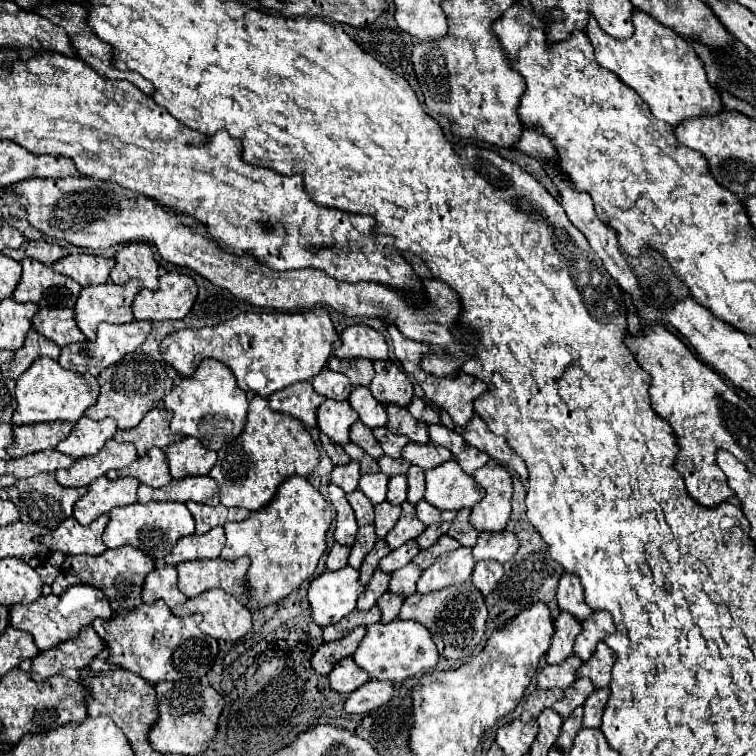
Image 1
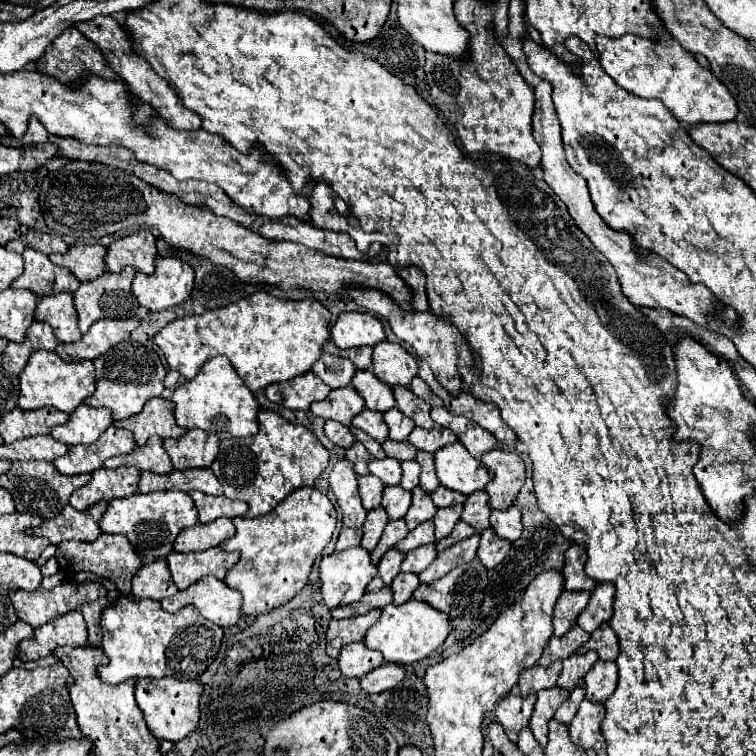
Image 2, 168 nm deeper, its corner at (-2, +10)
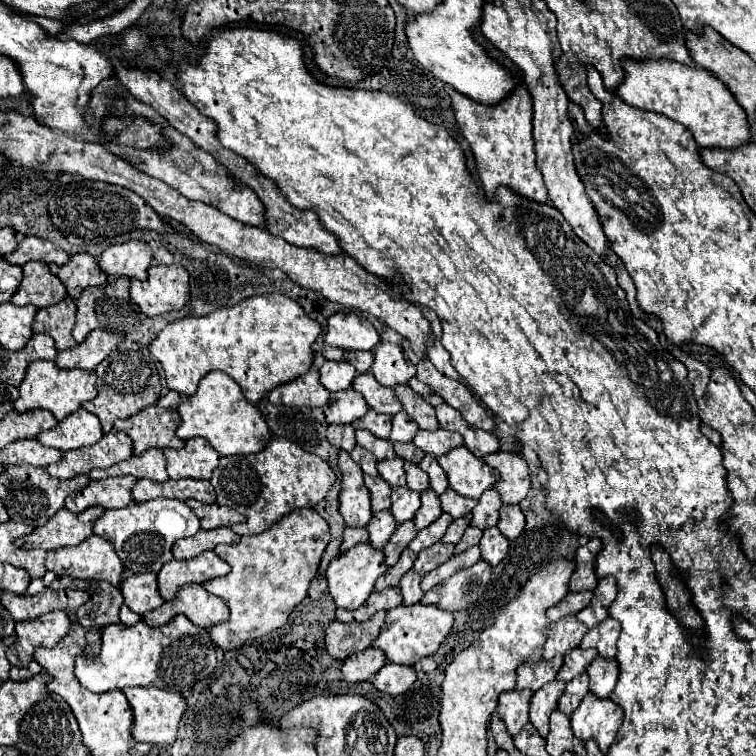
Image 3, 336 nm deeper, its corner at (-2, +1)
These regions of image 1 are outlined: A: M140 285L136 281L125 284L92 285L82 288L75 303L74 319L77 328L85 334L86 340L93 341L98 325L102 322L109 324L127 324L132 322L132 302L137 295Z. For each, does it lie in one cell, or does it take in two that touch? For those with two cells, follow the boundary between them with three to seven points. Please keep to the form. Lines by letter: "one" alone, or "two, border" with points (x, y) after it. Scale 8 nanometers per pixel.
A: one

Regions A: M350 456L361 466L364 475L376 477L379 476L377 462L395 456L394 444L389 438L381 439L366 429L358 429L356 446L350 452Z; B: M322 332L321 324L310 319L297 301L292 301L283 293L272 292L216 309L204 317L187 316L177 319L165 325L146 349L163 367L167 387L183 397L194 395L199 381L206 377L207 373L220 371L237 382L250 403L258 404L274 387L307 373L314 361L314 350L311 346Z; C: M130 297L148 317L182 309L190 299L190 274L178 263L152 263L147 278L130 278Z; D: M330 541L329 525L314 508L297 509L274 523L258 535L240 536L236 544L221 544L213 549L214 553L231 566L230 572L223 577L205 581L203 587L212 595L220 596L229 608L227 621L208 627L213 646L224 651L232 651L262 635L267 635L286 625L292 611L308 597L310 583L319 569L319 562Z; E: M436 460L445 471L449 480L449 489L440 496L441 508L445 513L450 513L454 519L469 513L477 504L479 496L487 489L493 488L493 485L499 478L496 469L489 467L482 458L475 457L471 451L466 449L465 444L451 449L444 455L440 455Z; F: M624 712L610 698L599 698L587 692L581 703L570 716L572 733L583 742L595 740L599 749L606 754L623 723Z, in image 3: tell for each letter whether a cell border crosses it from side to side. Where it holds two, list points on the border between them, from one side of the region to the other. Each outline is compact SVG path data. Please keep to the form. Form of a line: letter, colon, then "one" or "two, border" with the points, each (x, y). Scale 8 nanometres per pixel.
A: two, border (356, 445), (358, 444), (366, 448), (377, 461)
B: one
C: one
D: one
E: two, border (449, 488), (452, 488), (460, 495), (477, 499)
F: one

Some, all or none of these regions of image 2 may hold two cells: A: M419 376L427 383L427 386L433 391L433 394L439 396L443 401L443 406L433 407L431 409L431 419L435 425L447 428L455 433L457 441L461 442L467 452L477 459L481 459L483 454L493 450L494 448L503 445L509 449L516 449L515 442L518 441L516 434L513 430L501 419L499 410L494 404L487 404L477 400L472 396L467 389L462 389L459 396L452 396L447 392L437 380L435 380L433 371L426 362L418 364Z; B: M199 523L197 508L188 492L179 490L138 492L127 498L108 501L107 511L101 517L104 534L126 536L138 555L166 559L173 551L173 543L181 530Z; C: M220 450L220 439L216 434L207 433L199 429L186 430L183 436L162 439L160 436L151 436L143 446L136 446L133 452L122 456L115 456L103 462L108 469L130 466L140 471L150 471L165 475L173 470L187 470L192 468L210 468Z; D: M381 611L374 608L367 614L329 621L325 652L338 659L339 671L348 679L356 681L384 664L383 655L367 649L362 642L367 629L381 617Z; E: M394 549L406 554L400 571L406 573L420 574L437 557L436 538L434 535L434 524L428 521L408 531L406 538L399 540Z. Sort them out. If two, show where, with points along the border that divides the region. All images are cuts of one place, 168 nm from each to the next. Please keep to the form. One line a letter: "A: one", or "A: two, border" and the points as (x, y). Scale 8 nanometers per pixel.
A: two, border (442, 406), (451, 413), (465, 415), (472, 419), (490, 432), (499, 445)
B: one
C: two, border (164, 439), (162, 446), (170, 458), (174, 469)
D: two, border (361, 641), (347, 643), (338, 653), (338, 658)
E: two, border (435, 543), (424, 543), (419, 547), (411, 549), (406, 554)

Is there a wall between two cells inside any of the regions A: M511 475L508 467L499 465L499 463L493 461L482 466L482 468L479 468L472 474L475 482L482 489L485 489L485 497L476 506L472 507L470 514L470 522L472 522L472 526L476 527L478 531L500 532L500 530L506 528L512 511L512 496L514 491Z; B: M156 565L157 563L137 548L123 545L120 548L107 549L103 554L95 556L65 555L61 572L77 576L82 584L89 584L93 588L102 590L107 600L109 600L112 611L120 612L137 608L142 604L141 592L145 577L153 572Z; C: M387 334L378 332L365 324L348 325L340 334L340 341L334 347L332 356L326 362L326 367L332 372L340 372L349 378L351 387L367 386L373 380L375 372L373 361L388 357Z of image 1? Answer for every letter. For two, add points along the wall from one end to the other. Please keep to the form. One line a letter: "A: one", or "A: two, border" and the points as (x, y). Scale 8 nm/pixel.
A: one
B: one
C: two, border (332, 355), (334, 354), (342, 358), (366, 357), (372, 361)

